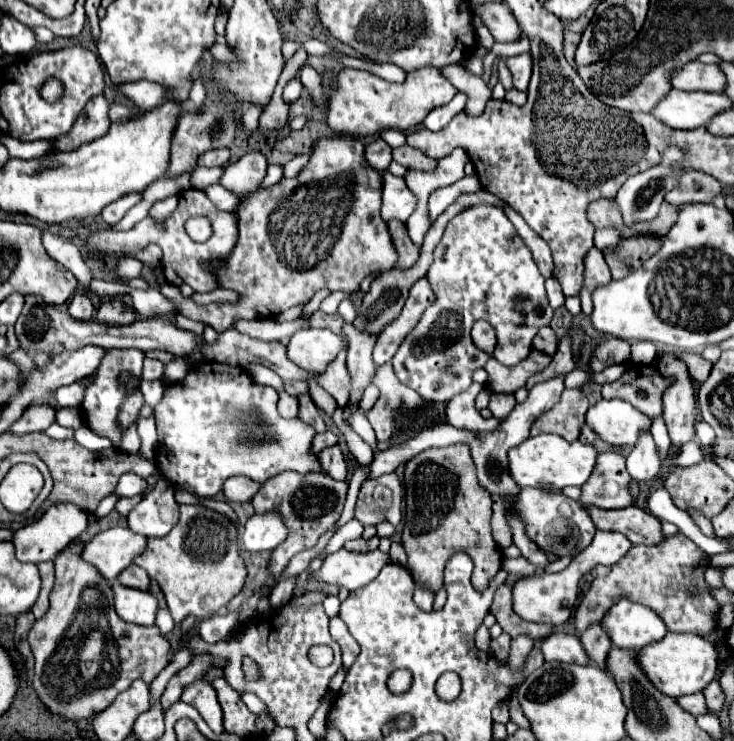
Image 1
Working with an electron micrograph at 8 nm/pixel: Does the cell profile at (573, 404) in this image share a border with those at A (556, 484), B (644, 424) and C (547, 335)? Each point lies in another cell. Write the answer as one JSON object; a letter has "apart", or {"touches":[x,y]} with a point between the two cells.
{"A":{"touches":[556,434]},"B":{"touches":[586,413]},"C":"apart"}

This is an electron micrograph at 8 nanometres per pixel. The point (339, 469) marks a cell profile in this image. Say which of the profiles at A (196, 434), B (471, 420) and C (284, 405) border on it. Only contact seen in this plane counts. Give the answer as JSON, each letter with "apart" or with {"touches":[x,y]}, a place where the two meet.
{"A":{"touches":[320,463]},"B":"apart","C":"apart"}

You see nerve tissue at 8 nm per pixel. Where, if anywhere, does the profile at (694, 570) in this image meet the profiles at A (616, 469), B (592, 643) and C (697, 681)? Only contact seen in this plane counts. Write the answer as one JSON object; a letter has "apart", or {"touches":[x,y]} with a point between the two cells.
{"A":"apart","B":{"touches":[589,626]},"C":{"touches":[687,632]}}

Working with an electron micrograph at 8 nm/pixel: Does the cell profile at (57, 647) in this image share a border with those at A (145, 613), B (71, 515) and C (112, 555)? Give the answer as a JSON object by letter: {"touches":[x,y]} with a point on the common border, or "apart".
{"A":{"touches":[120,616]},"B":{"touches":[67,546]},"C":{"touches":[93,565]}}

